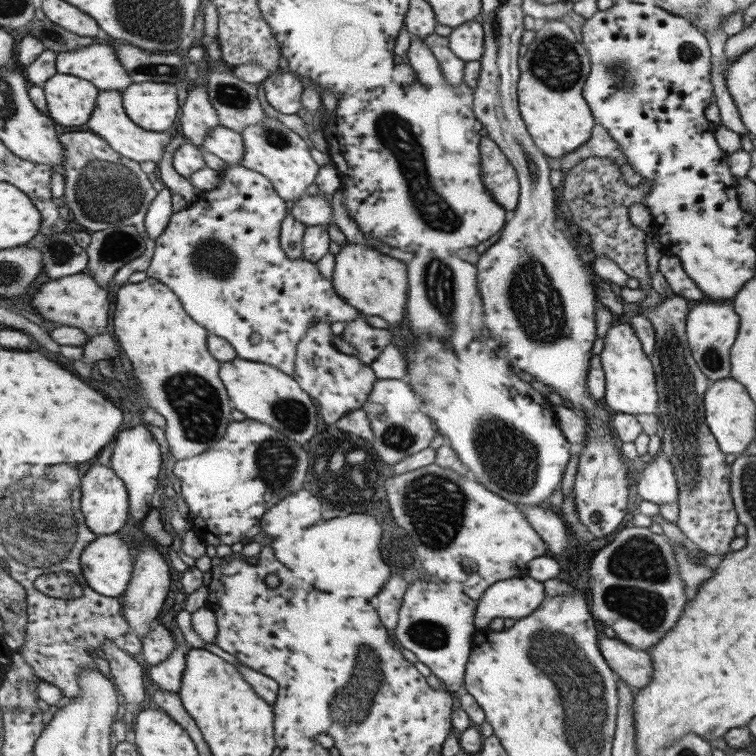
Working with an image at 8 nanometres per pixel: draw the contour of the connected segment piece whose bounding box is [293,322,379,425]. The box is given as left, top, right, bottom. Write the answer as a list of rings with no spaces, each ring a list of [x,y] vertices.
[[[330,322],[314,324],[298,344],[296,374],[293,377],[314,398],[321,418],[332,425],[350,412],[363,409],[379,379],[371,365],[335,348]]]

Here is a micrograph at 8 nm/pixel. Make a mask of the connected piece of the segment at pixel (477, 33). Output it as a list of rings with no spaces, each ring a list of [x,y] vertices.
[[[479,22],[453,29],[448,40],[453,53],[466,62],[480,61],[485,54],[485,30]]]

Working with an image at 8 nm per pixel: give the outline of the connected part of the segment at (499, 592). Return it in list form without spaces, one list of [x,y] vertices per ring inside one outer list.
[[[525,574],[500,580],[489,587],[478,602],[477,628],[485,628],[495,619],[516,621],[539,608],[546,597],[544,583]]]

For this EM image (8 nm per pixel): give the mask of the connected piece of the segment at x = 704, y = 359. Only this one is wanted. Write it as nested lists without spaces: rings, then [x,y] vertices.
[[[700,301],[686,314],[686,341],[691,356],[709,381],[730,376],[729,349],[735,340],[739,321],[732,303],[725,301]]]

